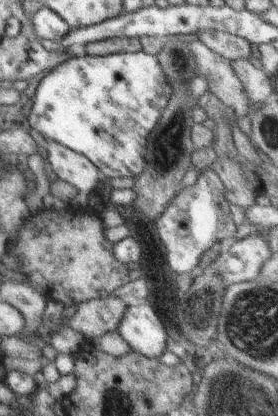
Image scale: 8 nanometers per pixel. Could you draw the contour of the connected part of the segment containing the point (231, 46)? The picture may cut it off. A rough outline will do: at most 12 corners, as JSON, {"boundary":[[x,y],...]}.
{"boundary":[[199,31],[199,40],[228,60],[250,59],[255,47],[241,36]]}

